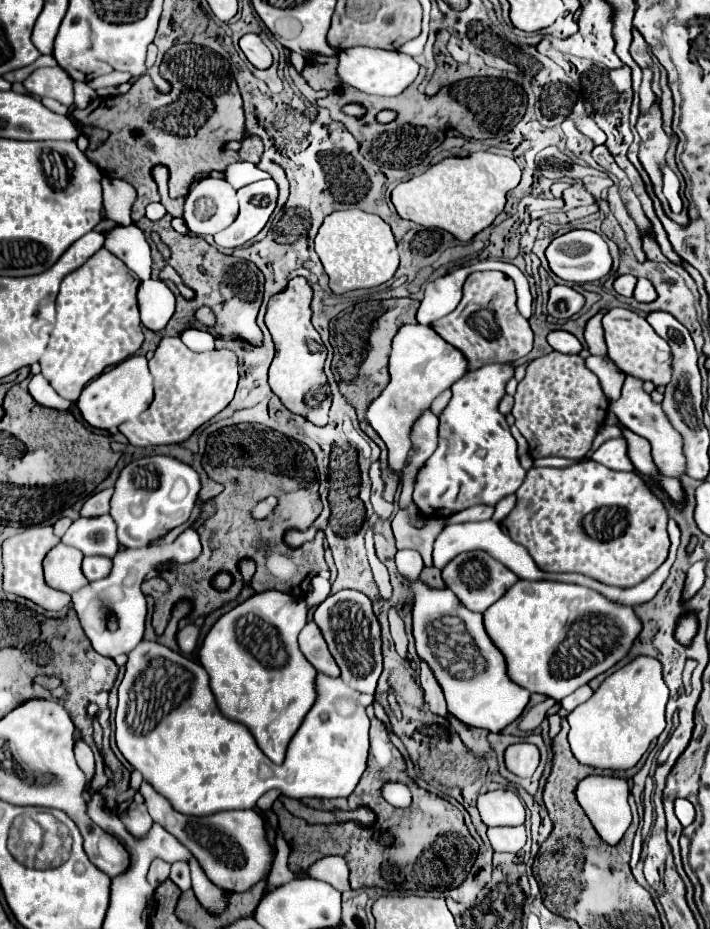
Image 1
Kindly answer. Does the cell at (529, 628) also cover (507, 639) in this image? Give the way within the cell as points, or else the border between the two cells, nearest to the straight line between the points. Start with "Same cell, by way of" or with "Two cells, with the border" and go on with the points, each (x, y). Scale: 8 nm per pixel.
Same cell, by way of (519, 631)

